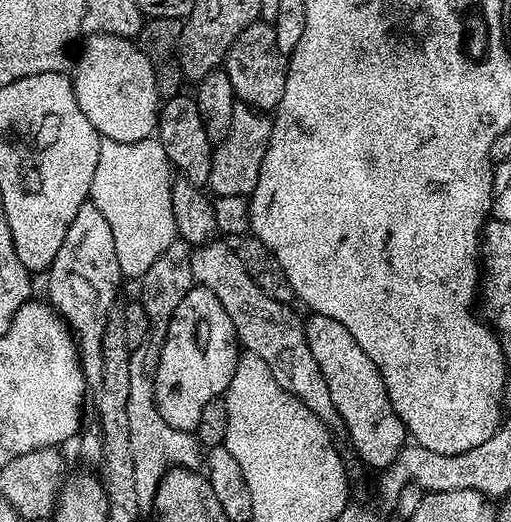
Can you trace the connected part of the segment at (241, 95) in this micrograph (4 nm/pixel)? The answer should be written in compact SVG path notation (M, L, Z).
M260 20L239 32L223 63L223 68L231 80L231 88L237 93L238 99L244 105L262 112L276 111L279 100L283 100L288 67L288 57L279 52L279 44L275 44L275 28Z

